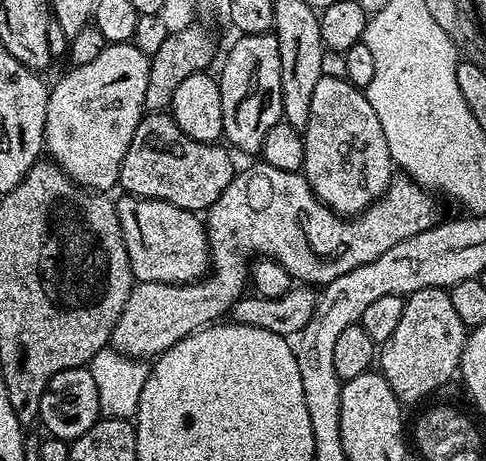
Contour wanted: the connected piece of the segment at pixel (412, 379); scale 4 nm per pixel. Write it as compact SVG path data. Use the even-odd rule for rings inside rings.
M446 288L419 289L414 295L408 296L405 299L403 318L399 320L395 333L391 333L391 337L387 337L387 341L379 351L379 370L387 381L387 385L391 385L395 397L400 399L402 404L409 405L416 399L427 398L432 391L439 390L452 375L456 376L461 365L466 334L467 329L463 325L463 321L459 321Z

